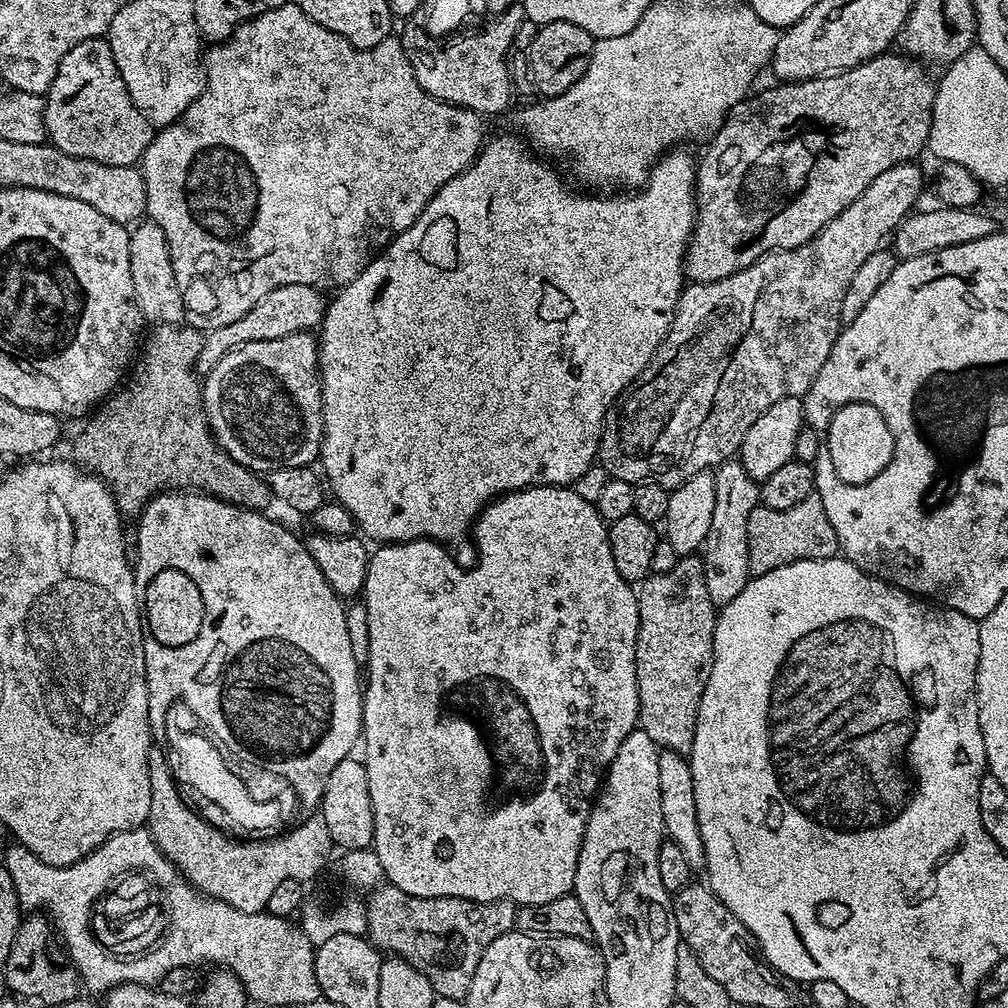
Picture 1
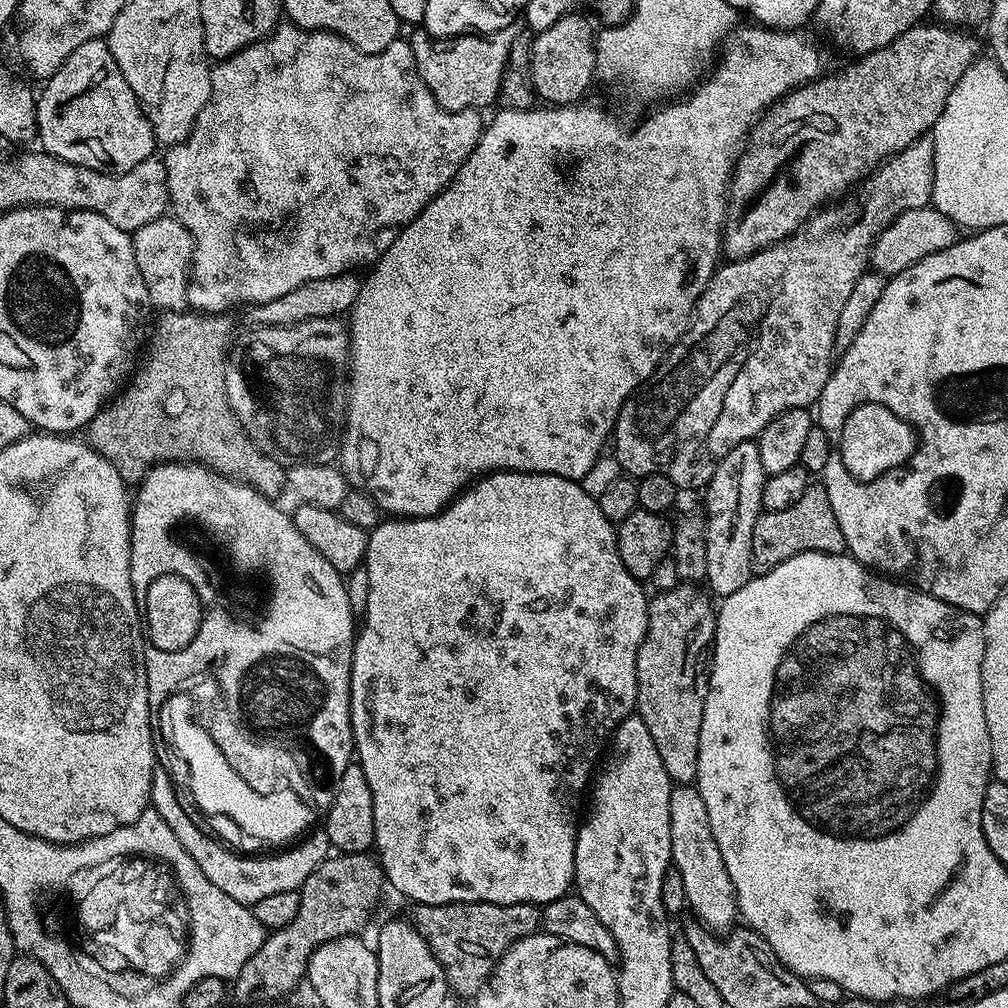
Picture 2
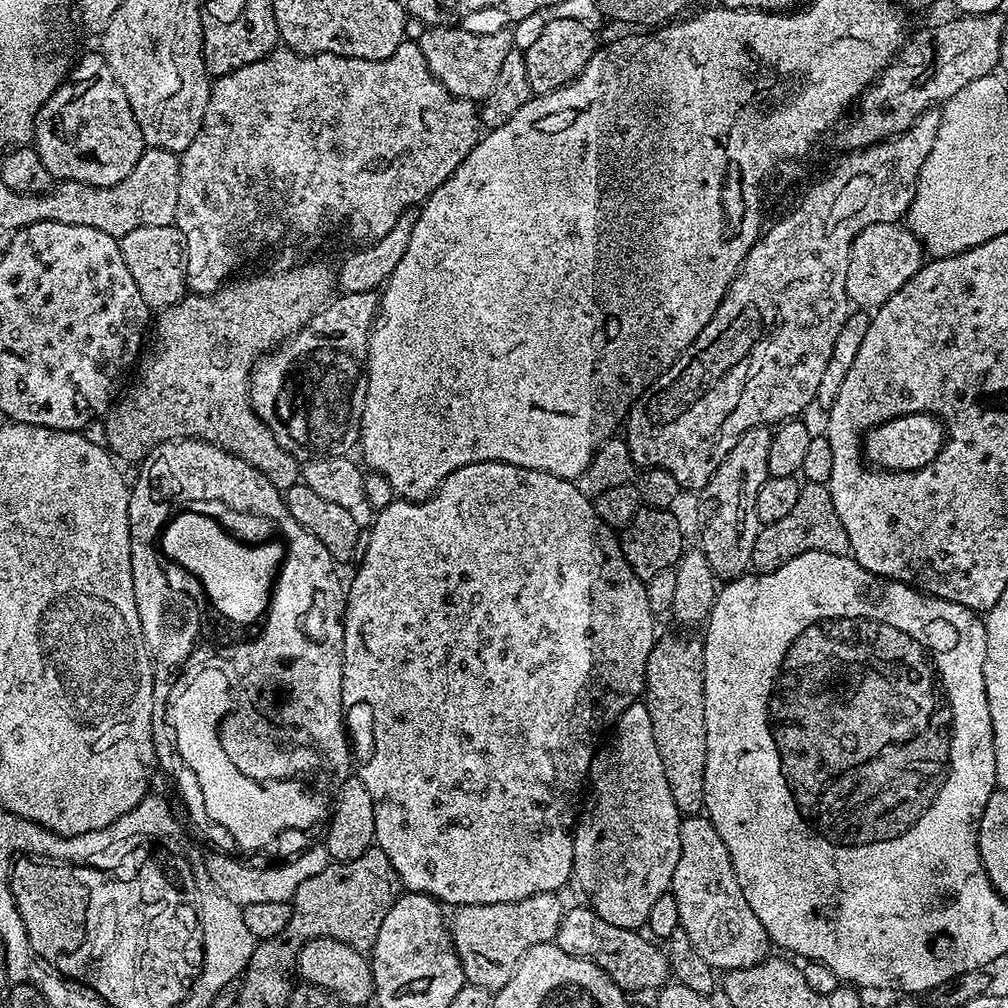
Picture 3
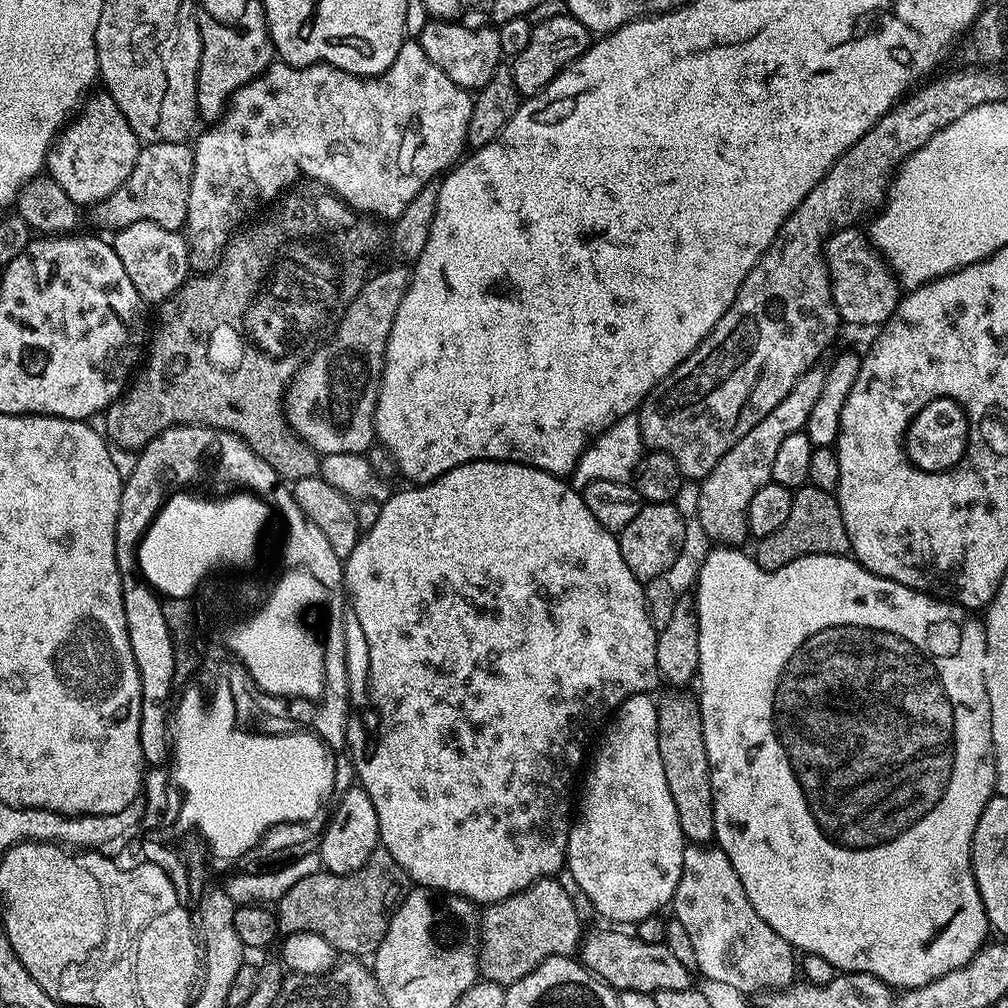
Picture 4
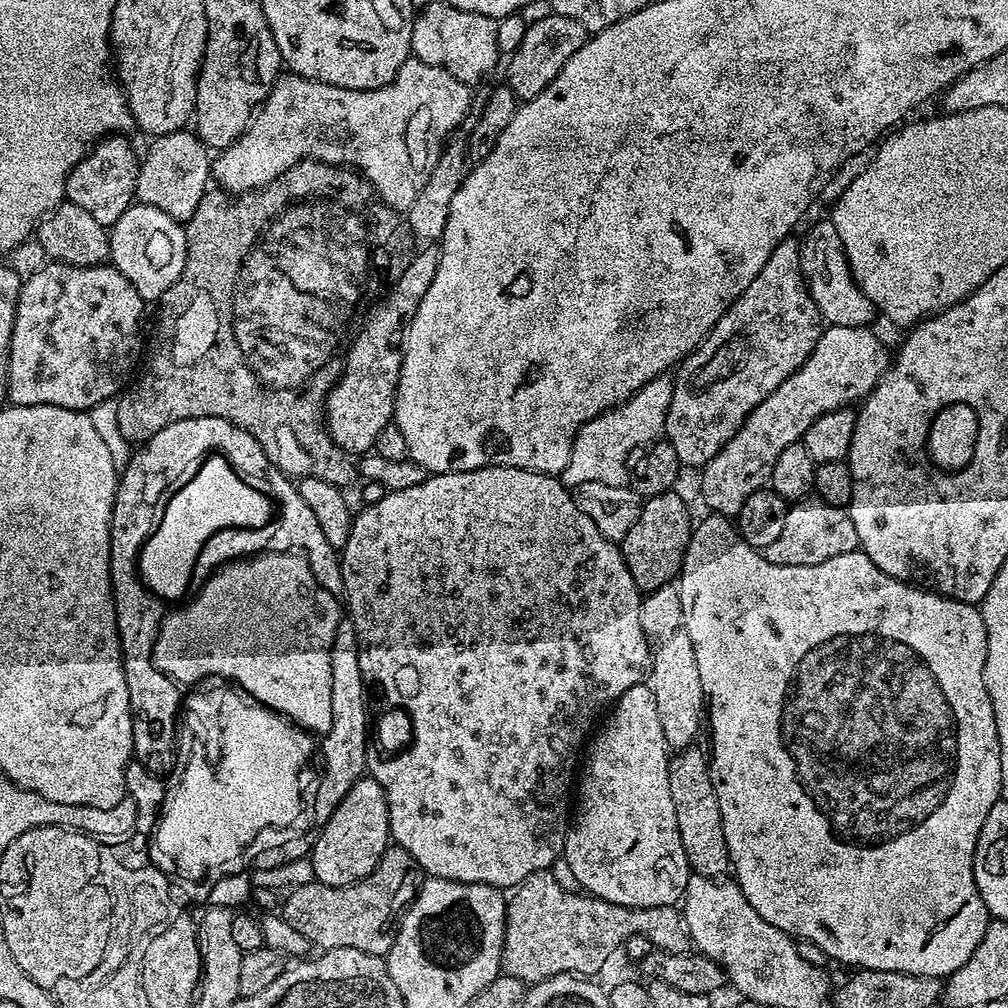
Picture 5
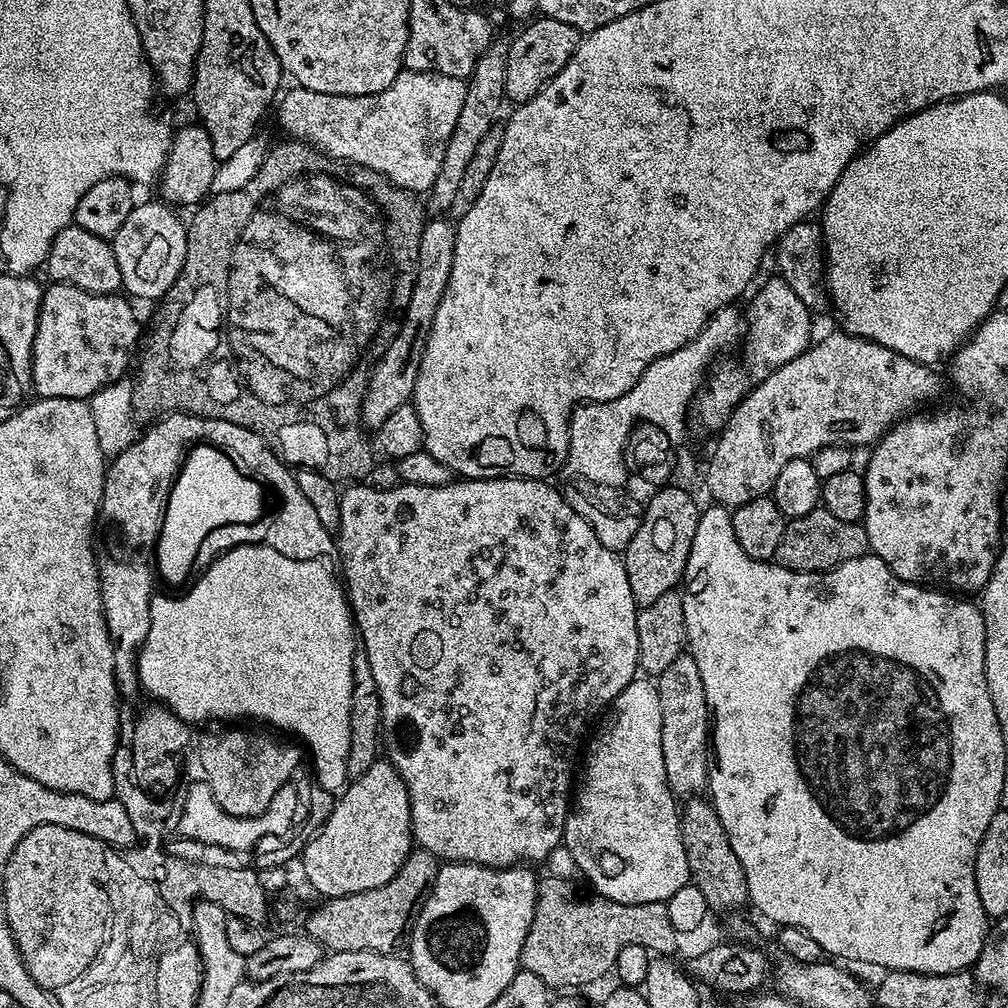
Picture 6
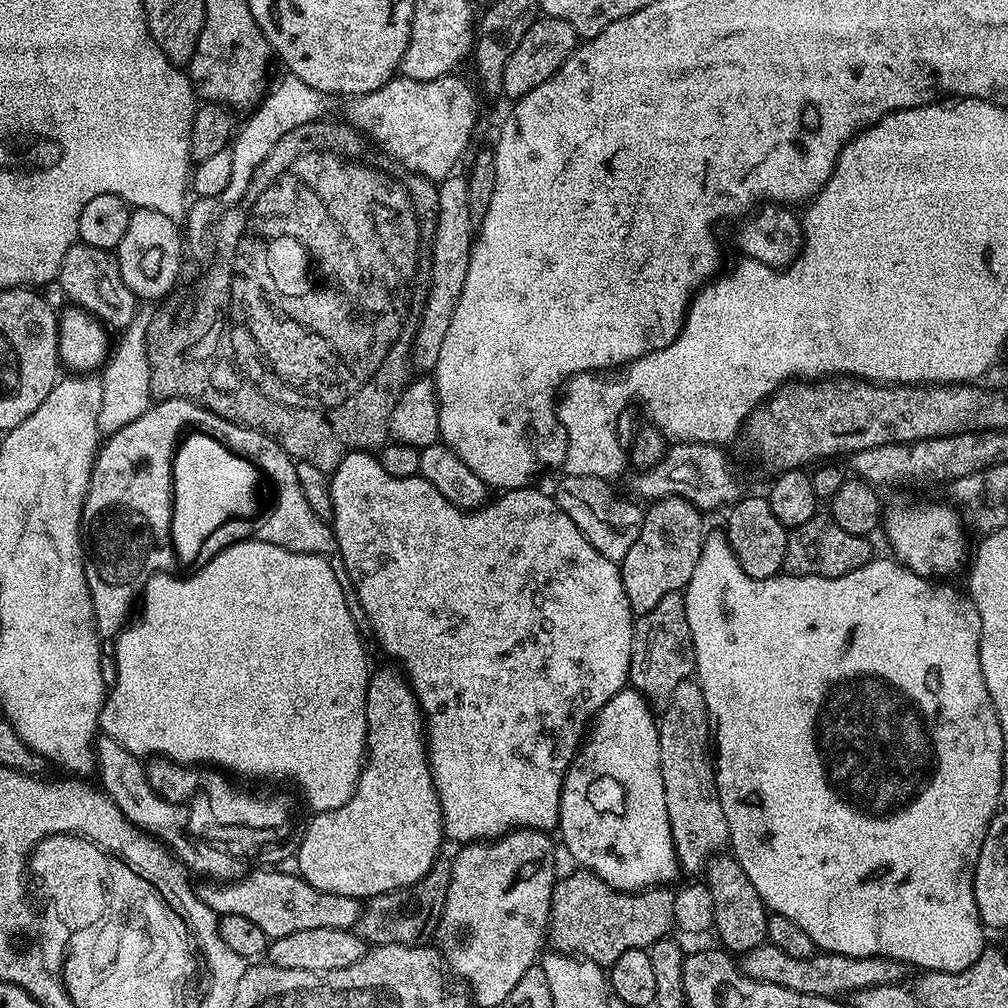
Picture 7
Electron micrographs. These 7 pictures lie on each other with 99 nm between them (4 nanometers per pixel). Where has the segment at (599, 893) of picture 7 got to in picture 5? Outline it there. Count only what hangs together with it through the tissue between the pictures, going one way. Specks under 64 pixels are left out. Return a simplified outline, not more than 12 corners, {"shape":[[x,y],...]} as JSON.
{"shape":[[535,872],[500,963],[525,986],[595,977],[632,935],[693,947],[675,904],[623,908]]}

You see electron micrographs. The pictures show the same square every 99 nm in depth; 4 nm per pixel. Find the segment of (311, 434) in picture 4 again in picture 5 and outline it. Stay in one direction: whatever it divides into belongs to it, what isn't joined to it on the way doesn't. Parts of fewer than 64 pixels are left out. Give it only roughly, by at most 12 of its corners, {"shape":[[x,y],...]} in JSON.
{"shape":[[424,246],[348,348],[323,419],[349,454],[393,423],[406,318],[438,270]]}

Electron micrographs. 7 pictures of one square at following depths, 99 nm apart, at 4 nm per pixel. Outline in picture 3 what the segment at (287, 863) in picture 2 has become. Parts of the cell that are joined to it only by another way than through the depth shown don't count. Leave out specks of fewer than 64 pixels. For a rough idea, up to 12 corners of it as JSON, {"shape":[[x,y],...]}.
{"shape":[[323,843],[277,868],[207,857],[212,887],[241,906],[291,901],[330,862]]}

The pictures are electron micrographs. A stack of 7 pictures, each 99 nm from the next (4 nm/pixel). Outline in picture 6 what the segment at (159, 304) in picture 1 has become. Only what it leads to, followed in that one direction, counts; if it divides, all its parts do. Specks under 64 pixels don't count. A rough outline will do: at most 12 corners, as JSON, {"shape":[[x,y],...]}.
{"shape":[[163,202],[137,203],[110,243],[123,291],[159,301],[188,230]]}

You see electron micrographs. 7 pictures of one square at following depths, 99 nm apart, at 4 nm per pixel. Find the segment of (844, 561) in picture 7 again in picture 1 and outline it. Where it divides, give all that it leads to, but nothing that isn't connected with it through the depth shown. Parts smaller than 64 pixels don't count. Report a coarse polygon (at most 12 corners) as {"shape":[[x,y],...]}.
{"shape":[[814,494],[790,510],[757,506],[748,570],[830,560],[838,534]]}

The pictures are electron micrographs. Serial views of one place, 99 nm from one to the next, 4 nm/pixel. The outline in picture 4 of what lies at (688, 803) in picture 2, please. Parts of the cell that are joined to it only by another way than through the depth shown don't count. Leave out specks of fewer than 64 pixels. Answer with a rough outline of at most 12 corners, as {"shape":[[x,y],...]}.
{"shape":[[685,847],[674,918],[697,971],[787,988],[797,953],[750,906],[719,847]]}

